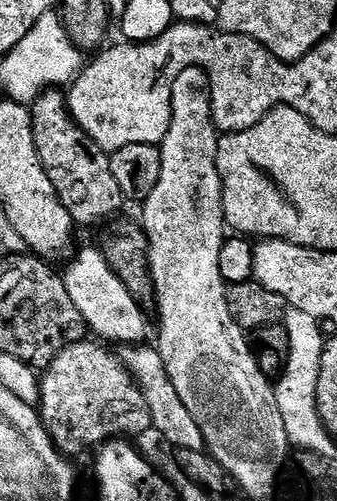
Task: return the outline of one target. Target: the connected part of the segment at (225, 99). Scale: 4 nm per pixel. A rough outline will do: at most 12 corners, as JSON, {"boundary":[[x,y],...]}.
{"boundary":[[177,21],[106,46],[68,88],[69,114],[104,151],[159,145],[171,85],[209,77],[218,132],[270,108],[267,52]]}

